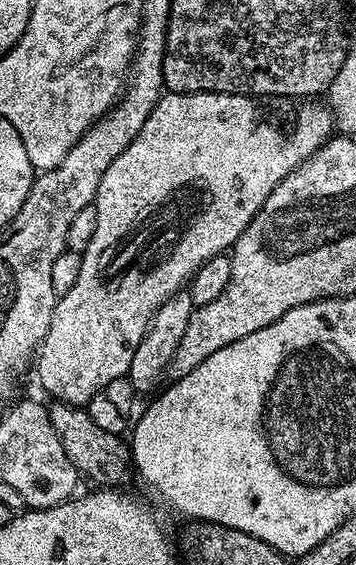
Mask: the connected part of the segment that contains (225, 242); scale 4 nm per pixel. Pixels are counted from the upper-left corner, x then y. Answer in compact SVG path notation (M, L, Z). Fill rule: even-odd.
M220 91L164 93L160 95L157 105L149 113L145 125L141 125L141 131L137 133L137 137L133 137L133 141L129 141L129 149L125 149L125 153L121 153L121 157L117 157L117 161L113 161L113 165L109 165L109 169L105 169L105 177L101 177L101 185L97 185L93 204L97 213L97 227L93 229L93 237L90 238L89 245L81 253L83 257L81 273L77 277L73 289L69 289L69 293L56 298L53 317L49 321L49 329L33 359L33 371L35 367L36 373L39 374L40 385L52 395L50 397L52 400L86 405L97 392L105 389L105 385L109 385L109 381L124 378L133 361L133 353L137 349L137 345L141 345L141 337L145 337L157 309L161 309L161 305L165 305L165 301L169 301L169 297L184 290L197 273L197 269L201 269L201 265L205 265L205 261L209 261L209 257L230 252L231 248L235 246L235 242L241 237L241 233L245 233L249 221L253 221L253 217L259 212L261 205L265 205L269 193L273 193L273 189L278 183L285 177L289 177L292 169L301 166L309 156L317 153L317 149L321 149L327 140L332 138L333 116L330 106L323 104L322 107L319 101L304 102L307 104L296 113L291 128L287 132L283 132L278 131L271 123L259 123L258 117L255 116L255 103L254 98L245 95L226 95Z

